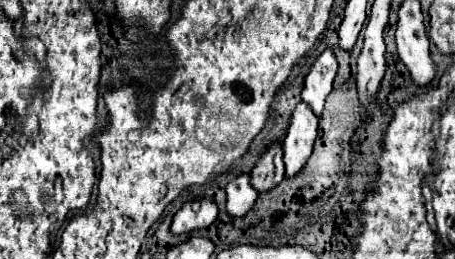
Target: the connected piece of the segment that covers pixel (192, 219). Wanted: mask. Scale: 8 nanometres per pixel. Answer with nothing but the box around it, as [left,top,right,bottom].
[170,199,218,235]

